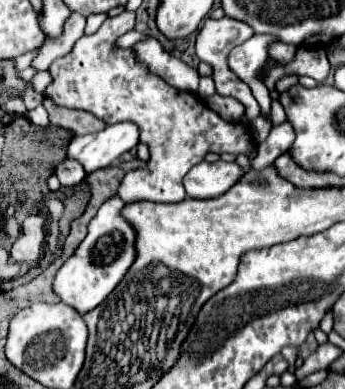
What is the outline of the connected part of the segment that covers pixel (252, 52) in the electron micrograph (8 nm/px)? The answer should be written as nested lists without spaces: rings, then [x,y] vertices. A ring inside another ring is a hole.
[[[254,34],[248,42],[236,46],[228,56],[230,68],[250,86],[254,98],[258,100],[258,104],[262,108],[262,116],[266,120],[270,120],[272,98],[270,98],[266,84],[262,84],[256,78],[256,72],[264,66],[264,62],[268,60],[270,46],[276,44],[276,42],[278,42],[278,38],[272,36],[272,34]]]

